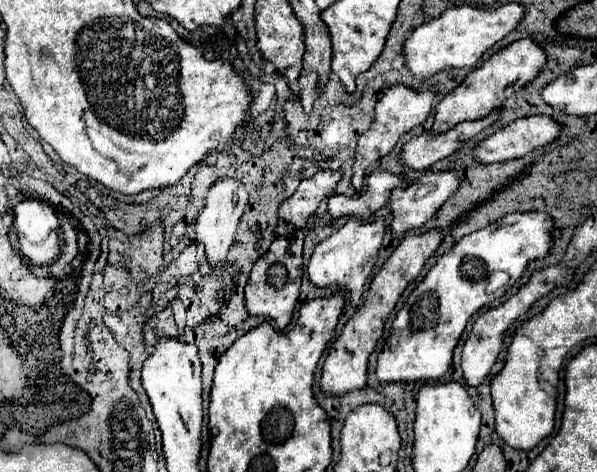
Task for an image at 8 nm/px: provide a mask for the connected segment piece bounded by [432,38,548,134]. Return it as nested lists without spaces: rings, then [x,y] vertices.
[[[534,38],[516,40],[510,46],[506,46],[504,50],[496,52],[494,56],[490,56],[484,62],[484,66],[474,68],[466,76],[466,80],[436,106],[432,132],[434,134],[446,132],[464,120],[478,120],[478,118],[488,116],[492,110],[500,108],[508,96],[516,94],[520,88],[524,88],[528,82],[532,82],[546,66],[546,60],[548,58],[546,58],[544,48]]]

